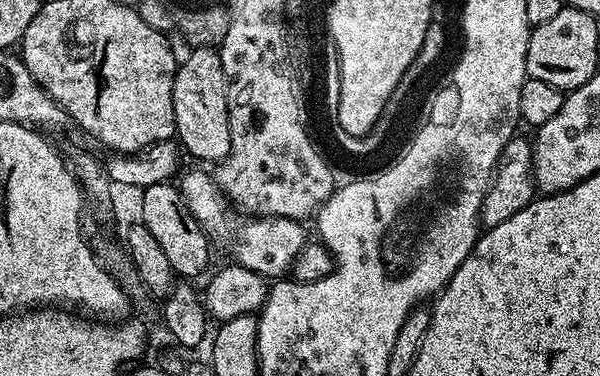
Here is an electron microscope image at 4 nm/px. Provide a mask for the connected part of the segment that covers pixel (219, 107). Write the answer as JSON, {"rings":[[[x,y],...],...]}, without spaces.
{"rings":[[[196,47],[191,57],[178,66],[173,77],[172,105],[174,130],[182,148],[203,161],[219,163],[230,153],[230,119],[226,103],[226,77],[220,52]]]}

